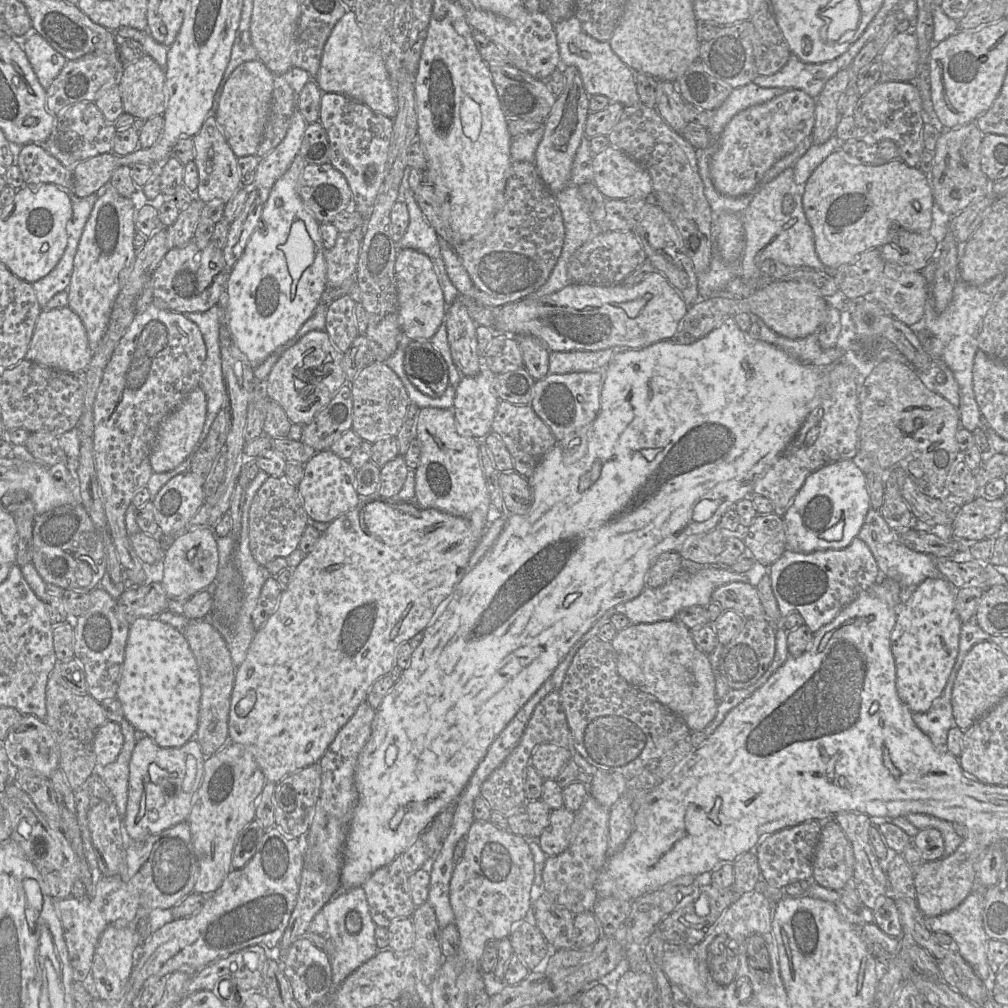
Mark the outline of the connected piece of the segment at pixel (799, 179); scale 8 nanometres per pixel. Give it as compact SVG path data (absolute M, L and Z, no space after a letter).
M835 134L823 144L812 144L810 148L793 165L794 182L804 185L812 172L832 152L839 150L844 144Z

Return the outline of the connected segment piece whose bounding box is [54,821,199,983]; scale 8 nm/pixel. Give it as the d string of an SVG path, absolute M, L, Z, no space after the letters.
M183 821L158 834L146 836L144 838L140 838L136 840L130 840L130 844L128 845L126 850L125 873L121 873L118 876L101 876L97 881L97 883L95 884L94 895L92 897L83 897L83 898L69 897L67 899L54 899L55 911L63 927L64 938L69 954L69 961L73 972L73 981L75 983L81 983L91 973L91 965L92 965L92 960L93 960L96 945L98 943L101 934L108 926L110 926L111 924L113 924L119 919L124 919L130 922L132 920L135 920L135 918L147 918L148 913L155 909L173 908L183 898L193 893L194 885L196 883L198 874L199 874L199 862L198 862L197 854L194 849L190 827L187 821Z

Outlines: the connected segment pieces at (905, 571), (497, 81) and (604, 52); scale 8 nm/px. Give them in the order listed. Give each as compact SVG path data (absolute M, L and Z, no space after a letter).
M870 509L868 511L858 537L867 544L872 552L881 576L897 581L907 590L907 594L912 594L917 586L926 579L941 576L936 566L936 559L931 555L906 547L900 541L899 534L888 526L880 510Z
M488 65L502 110L508 120L522 119L544 122L552 111L557 97L550 91L546 81L534 78L513 65Z
M575 15L556 23L554 28L562 67L572 65L578 68L587 94L606 96L611 102L618 102L625 107L640 104L635 72L613 52L609 42L589 36Z

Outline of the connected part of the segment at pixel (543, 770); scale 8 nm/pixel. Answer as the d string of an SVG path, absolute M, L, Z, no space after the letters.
M542 744L533 751L530 765L543 780L555 780L570 760L572 760L570 749L556 744Z

